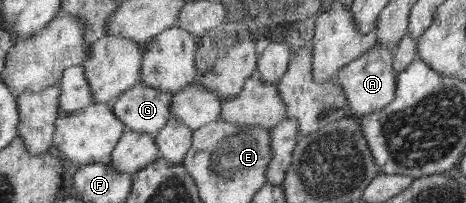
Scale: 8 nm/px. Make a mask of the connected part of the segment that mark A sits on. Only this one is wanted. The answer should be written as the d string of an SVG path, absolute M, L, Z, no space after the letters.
M377 44L353 63L345 65L338 71L333 85L343 87L345 97L349 101L349 109L351 109L350 116L362 118L393 103L393 99L397 95L397 82L400 79L399 71L395 71L395 67L393 67L395 55L395 51Z

